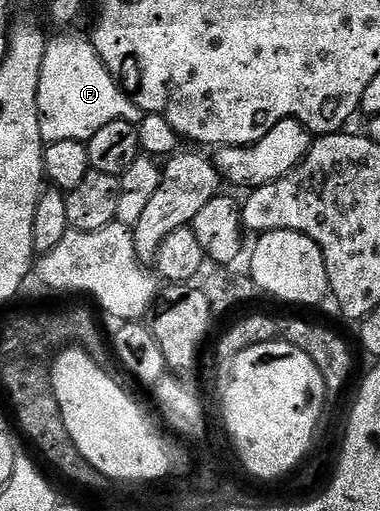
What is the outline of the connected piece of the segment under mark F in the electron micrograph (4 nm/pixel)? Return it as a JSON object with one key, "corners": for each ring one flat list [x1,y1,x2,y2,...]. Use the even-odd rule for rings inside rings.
{"corners":[[67,34,64,38,52,37,47,43,45,60,41,64,41,84,39,85,39,123,44,143,50,144,61,140,73,140,84,144,93,136,97,136,100,128,114,122,138,123,141,111,135,106,130,94,125,93,122,86,100,60,99,54,86,37,74,38]]}

